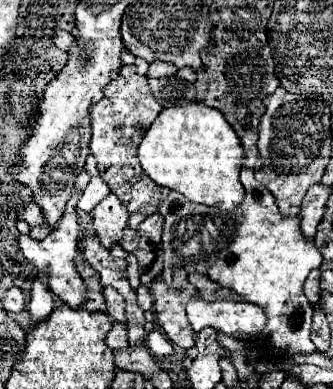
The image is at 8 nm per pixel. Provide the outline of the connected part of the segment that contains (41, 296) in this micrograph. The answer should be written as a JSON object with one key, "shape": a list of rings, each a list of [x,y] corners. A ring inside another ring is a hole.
{"shape":[[[38,279],[32,283],[32,291],[30,291],[30,303],[28,303],[28,311],[32,315],[34,321],[42,321],[46,319],[54,309],[54,295],[50,293],[50,289],[40,283]]]}

